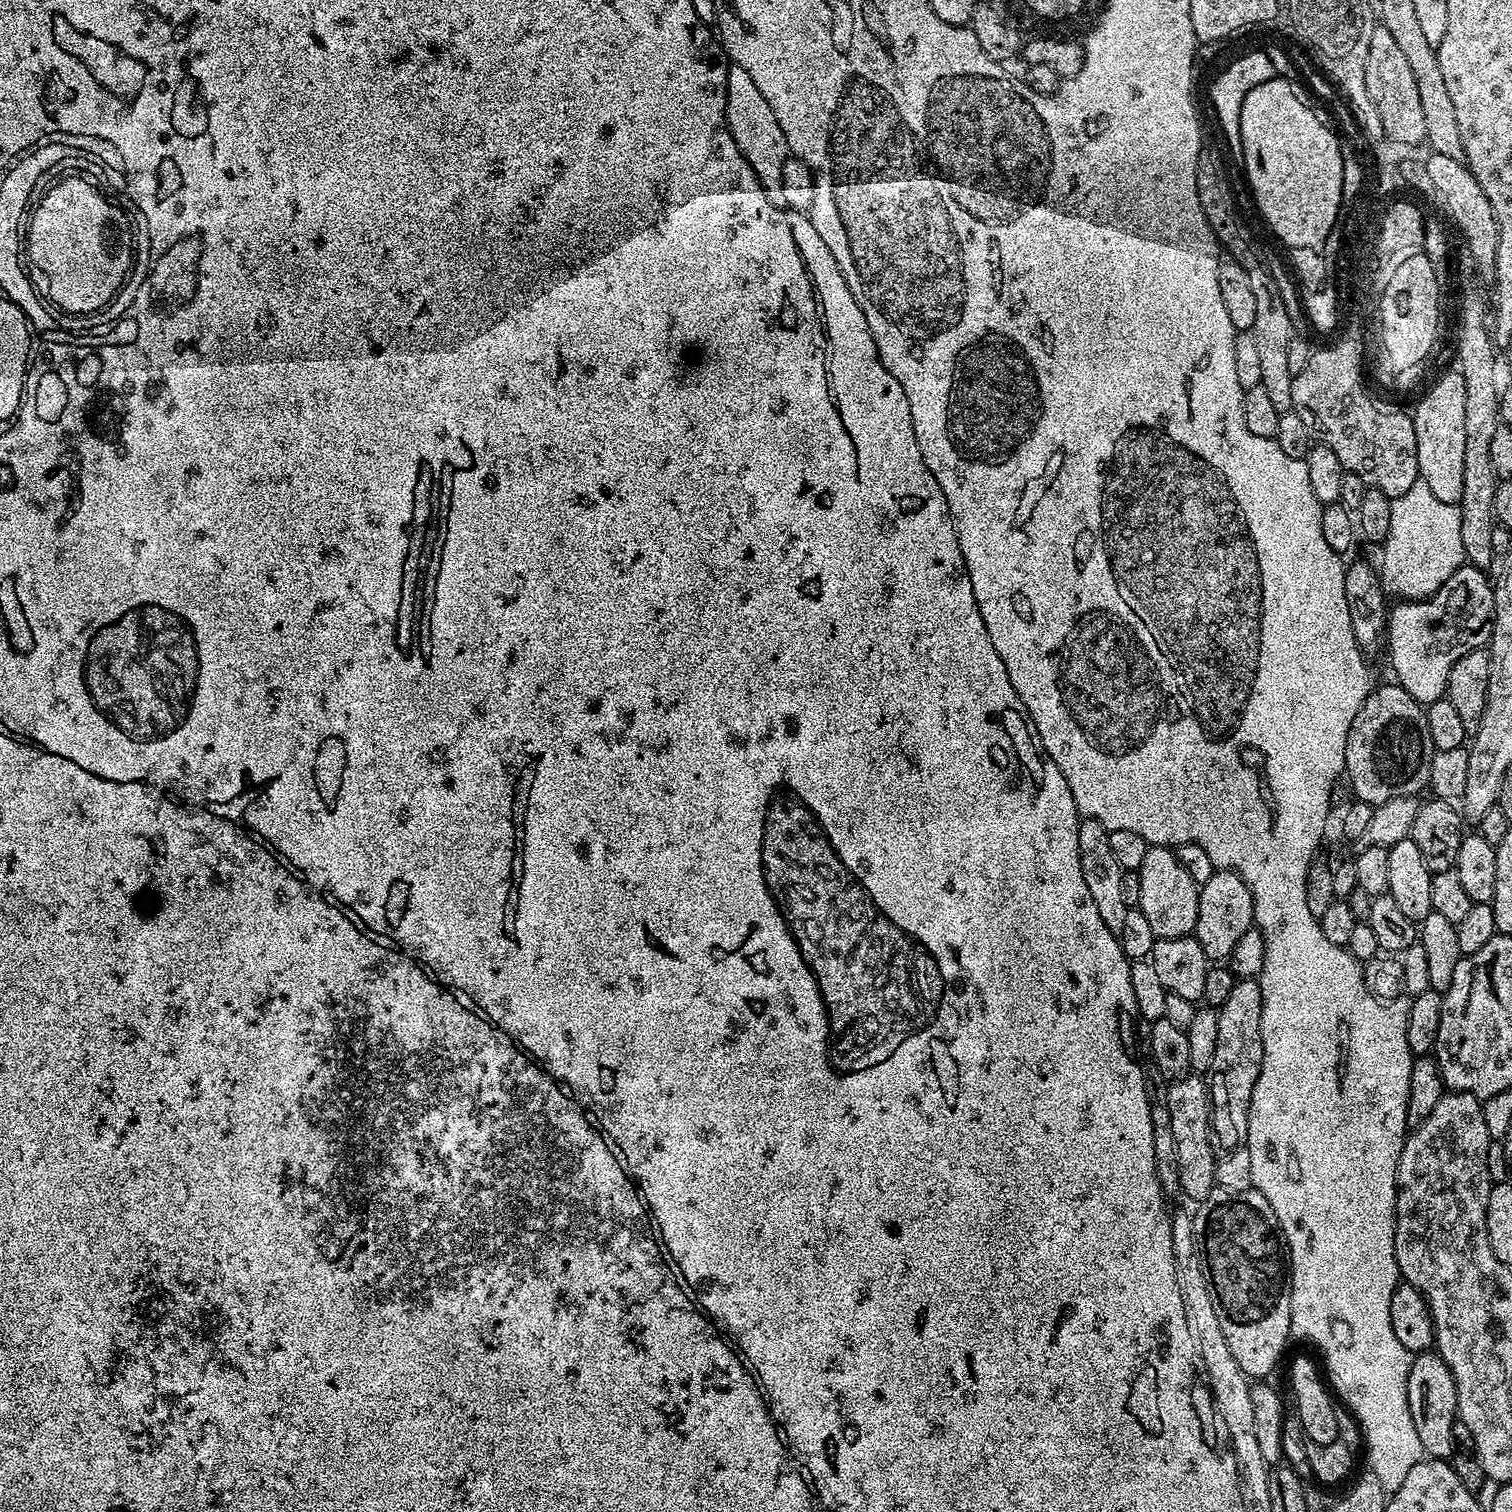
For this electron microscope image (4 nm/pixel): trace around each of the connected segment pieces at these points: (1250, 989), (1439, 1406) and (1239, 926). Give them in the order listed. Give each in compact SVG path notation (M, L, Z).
M1256 978L1237 979L1234 990L1230 990L1230 998L1226 998L1226 1002L1219 1005L1216 1012L1218 1018L1218 1046L1214 1049L1214 1062L1207 1085L1212 1101L1212 1134L1215 1143L1224 1150L1239 1148L1248 1138L1250 1102L1254 1094L1254 1082L1258 1082L1258 1074L1262 1070L1261 1014L1262 990L1260 989L1260 981Z
M1435 1350L1422 1352L1412 1357L1410 1374L1408 1375L1408 1405L1414 1418L1414 1426L1418 1430L1418 1442L1422 1442L1422 1450L1428 1458L1448 1458L1454 1451L1452 1445L1452 1427L1457 1427L1458 1394L1454 1374L1450 1366Z
M1217 870L1210 882L1200 885L1198 894L1198 922L1194 933L1198 946L1208 955L1209 961L1224 962L1238 946L1238 938L1254 926L1254 898L1248 883L1237 872Z

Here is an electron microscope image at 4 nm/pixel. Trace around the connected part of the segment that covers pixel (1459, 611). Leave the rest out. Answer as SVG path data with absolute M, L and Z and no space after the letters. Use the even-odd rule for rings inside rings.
M1473 566L1459 568L1427 600L1393 603L1388 613L1386 652L1388 648L1393 677L1400 687L1425 706L1443 699L1454 662L1470 650L1487 645L1493 614L1491 579Z

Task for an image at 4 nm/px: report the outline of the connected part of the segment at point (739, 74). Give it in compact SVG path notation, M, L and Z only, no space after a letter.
M732 64L726 74L724 117L734 138L734 146L738 146L738 150L742 150L742 158L750 162L750 170L754 170L766 198L783 205L782 172L783 164L790 158L788 143L782 134L782 126L778 126L778 118L774 118L774 110L770 110L770 102L762 98L762 93L758 91L758 86L754 86L750 74L746 74L746 70L742 70L742 66L737 64Z

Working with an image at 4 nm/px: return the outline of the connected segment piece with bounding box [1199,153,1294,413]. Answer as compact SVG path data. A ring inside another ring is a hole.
M1205 154L1200 160L1199 169L1200 196L1203 197L1204 208L1207 208L1206 222L1212 228L1217 241L1222 245L1223 251L1231 259L1238 262L1249 272L1250 282L1254 284L1255 319L1251 330L1254 342L1258 345L1260 365L1262 365L1261 386L1272 401L1272 405L1281 412L1292 411L1292 375L1288 368L1288 348L1294 335L1292 329L1292 316L1288 313L1288 304L1284 292L1274 288L1272 281L1268 280L1267 272L1259 266L1257 256L1252 256L1252 244L1248 244L1248 236L1244 236L1244 228L1236 224L1236 212L1232 212L1232 197L1229 196L1228 184L1225 184L1224 173L1220 171L1216 155Z

